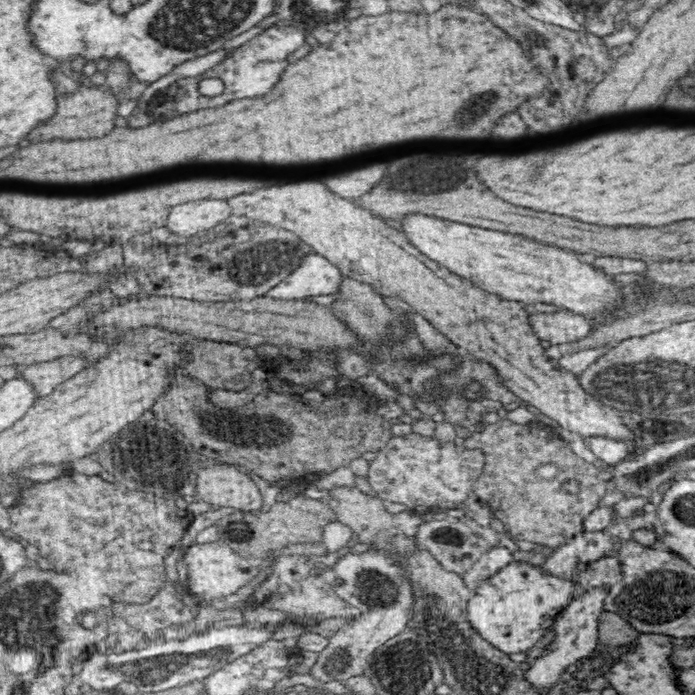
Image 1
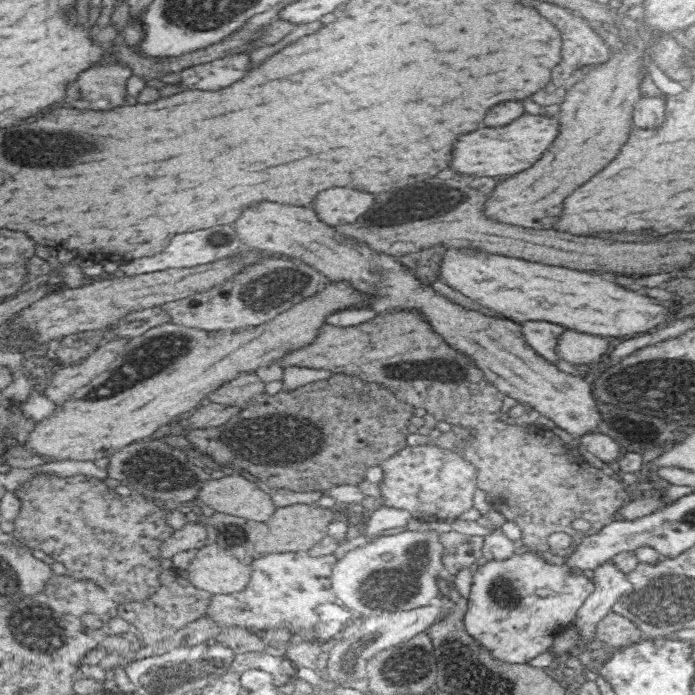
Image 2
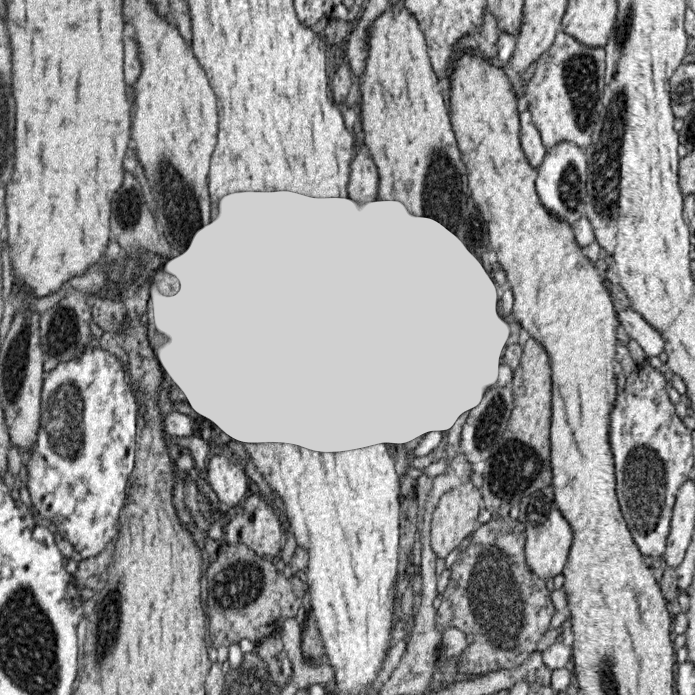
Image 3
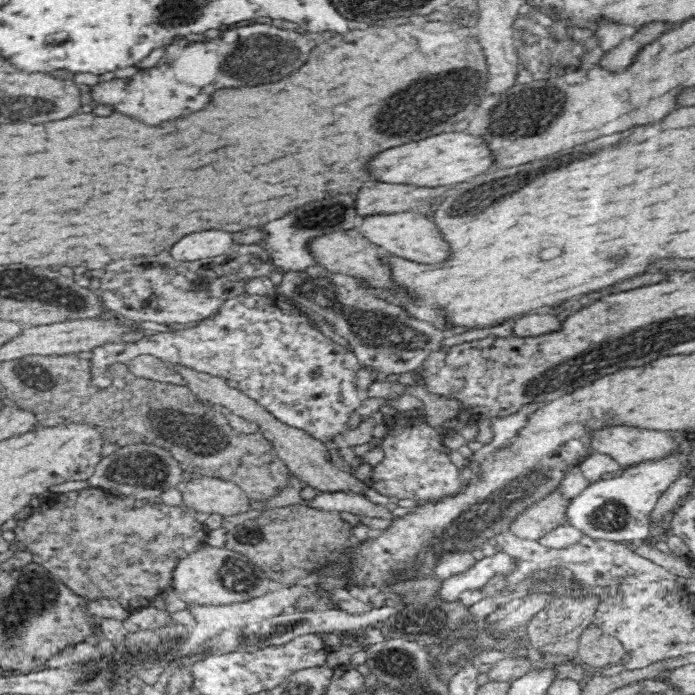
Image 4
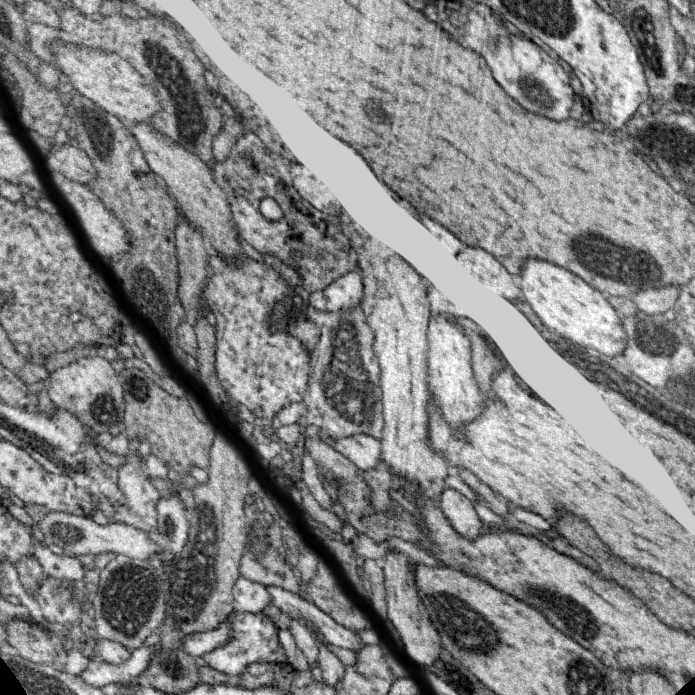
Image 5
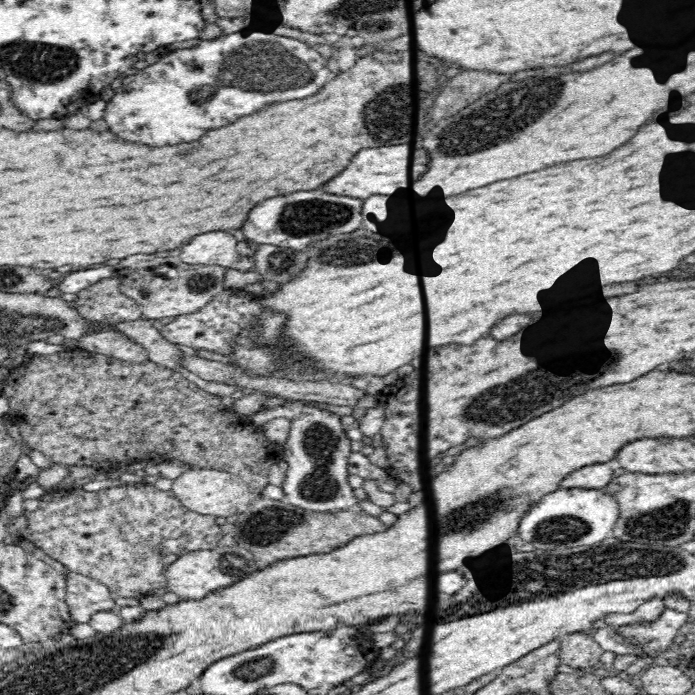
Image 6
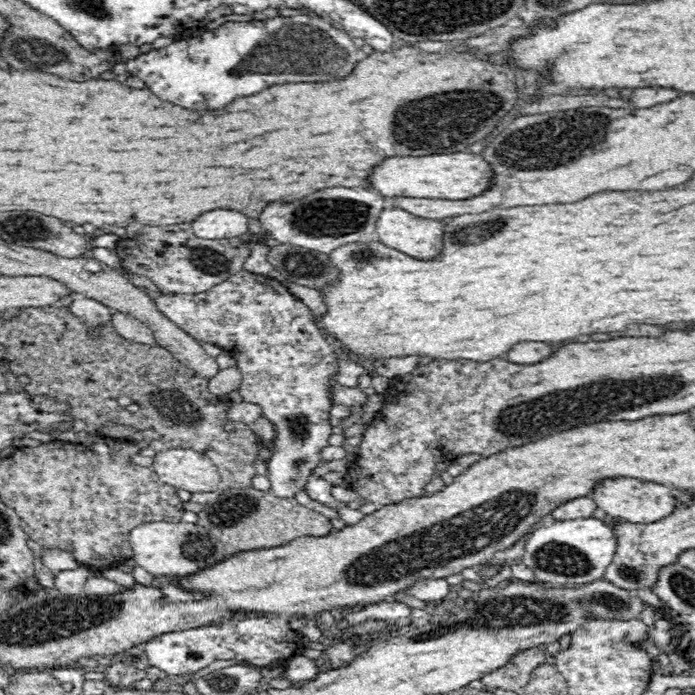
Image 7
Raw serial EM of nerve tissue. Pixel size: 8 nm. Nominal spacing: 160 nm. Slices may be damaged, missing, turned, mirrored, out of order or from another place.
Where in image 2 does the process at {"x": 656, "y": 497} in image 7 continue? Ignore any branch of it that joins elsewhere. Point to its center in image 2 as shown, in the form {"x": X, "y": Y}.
{"x": 498, "y": 347}

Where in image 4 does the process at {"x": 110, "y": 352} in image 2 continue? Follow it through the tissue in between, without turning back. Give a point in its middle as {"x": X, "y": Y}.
{"x": 8, "y": 422}

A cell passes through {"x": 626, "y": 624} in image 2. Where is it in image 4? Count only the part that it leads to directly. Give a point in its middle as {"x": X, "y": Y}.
{"x": 598, "y": 650}

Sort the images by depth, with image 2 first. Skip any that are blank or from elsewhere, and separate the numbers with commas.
2, 1, 5, 4, 7, 6, 3

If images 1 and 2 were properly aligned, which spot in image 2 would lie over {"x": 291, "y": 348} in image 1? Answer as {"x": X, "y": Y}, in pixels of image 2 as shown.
{"x": 293, "y": 367}

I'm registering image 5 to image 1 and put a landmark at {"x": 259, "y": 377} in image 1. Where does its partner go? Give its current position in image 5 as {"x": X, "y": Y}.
{"x": 220, "y": 339}

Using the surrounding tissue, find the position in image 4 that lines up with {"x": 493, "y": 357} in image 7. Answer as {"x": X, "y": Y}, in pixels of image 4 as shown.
{"x": 493, "y": 334}

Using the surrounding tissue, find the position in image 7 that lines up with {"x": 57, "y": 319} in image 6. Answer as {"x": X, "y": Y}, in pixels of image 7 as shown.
{"x": 62, "y": 273}

